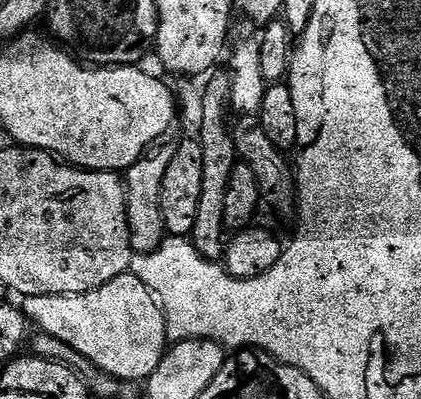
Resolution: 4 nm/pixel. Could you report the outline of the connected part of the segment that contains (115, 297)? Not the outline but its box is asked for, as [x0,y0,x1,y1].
[20,273,168,381]

